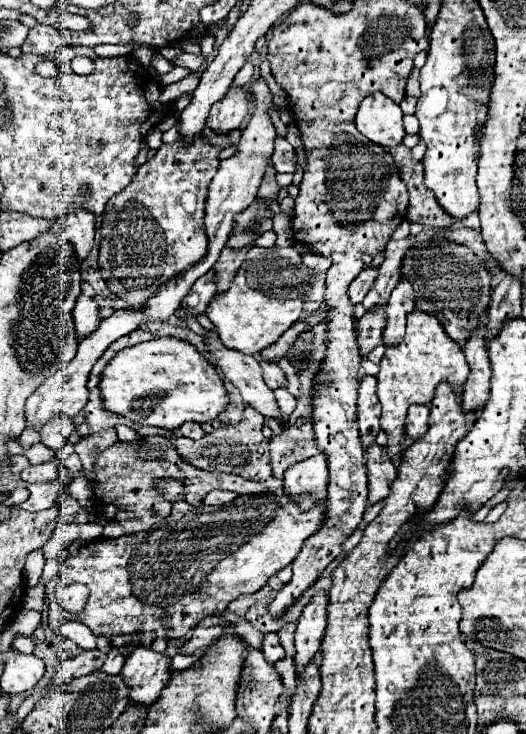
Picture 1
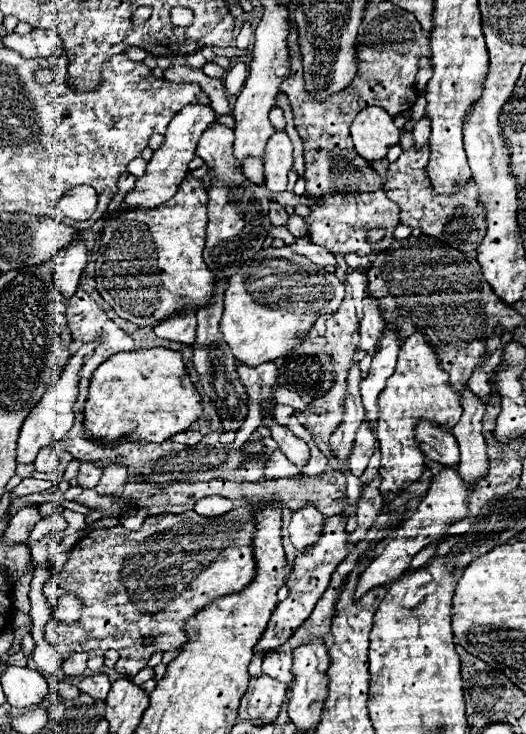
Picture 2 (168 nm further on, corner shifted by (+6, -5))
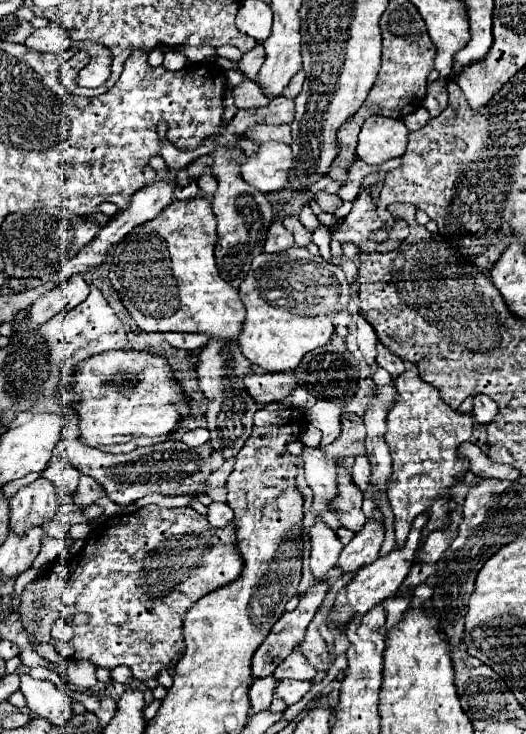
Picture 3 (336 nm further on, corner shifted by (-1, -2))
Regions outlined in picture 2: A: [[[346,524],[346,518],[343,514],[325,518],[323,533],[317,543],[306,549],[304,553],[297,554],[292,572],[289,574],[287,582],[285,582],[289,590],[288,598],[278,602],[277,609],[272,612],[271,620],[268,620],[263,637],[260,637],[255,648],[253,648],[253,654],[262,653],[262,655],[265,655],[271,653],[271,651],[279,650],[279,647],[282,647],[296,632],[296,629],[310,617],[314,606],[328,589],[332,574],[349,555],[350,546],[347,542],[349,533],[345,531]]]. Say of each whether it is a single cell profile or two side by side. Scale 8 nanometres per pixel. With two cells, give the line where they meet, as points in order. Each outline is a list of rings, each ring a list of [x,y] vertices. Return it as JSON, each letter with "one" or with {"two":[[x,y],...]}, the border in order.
{"A":"one"}

